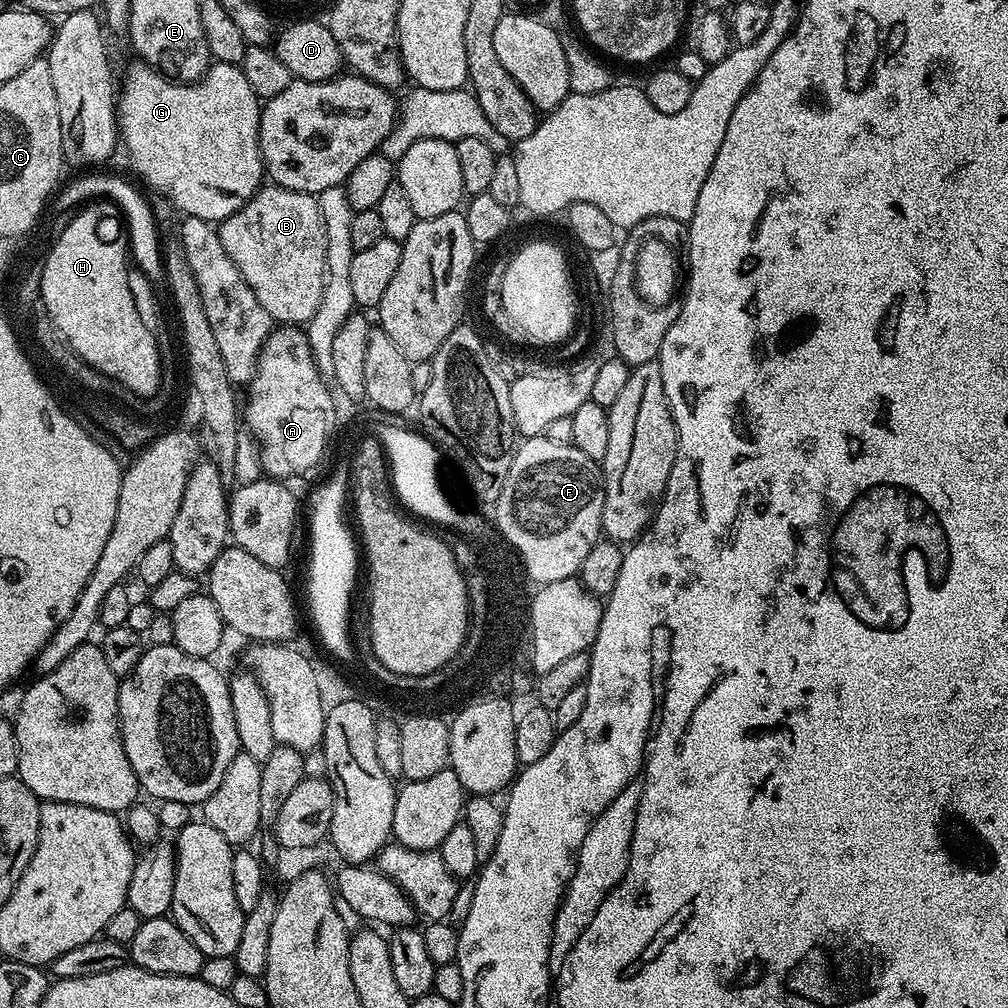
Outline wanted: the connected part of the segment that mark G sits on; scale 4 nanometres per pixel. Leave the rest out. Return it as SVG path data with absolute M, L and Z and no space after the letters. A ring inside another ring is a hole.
M212 62L199 80L177 82L157 72L150 64L135 63L128 68L128 77L124 80L124 89L119 89L116 106L118 132L123 143L124 140L128 143L133 170L184 216L209 222L230 218L230 214L260 191L266 176L258 138L262 101L250 90L246 74L237 65Z

